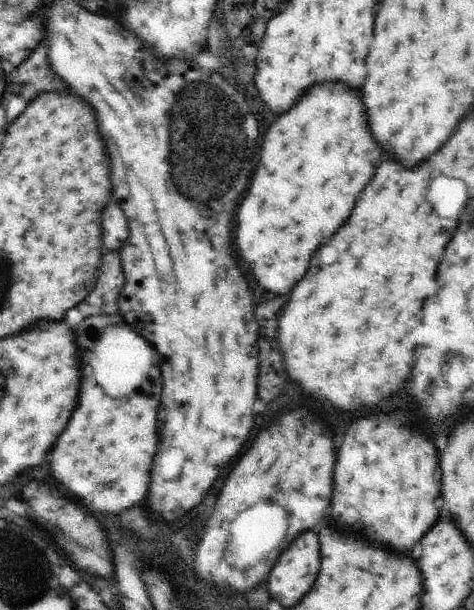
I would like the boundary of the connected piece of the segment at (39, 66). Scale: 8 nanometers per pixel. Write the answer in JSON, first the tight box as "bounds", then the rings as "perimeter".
{"bounds":[17,41,68,101],"perimeter":[[[42,41],[34,53],[17,67],[21,83],[21,94],[32,101],[36,95],[46,91],[62,91],[68,85],[60,75],[54,75],[48,59],[49,43]]]}

